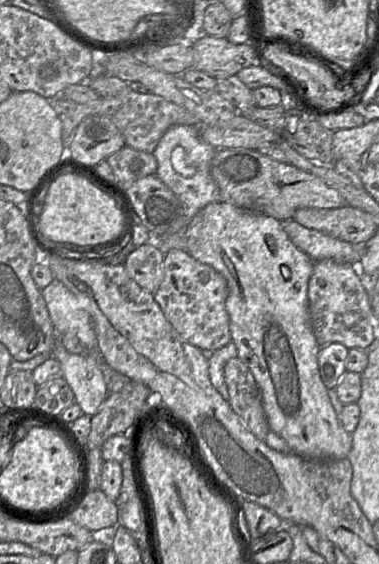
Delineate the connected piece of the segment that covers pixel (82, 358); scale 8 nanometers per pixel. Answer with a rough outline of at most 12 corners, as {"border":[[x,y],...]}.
{"border":[[56,333],[52,357],[83,414],[109,395],[99,351],[72,354]]}

